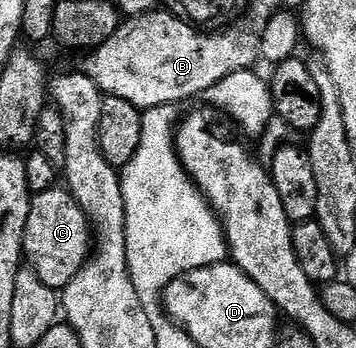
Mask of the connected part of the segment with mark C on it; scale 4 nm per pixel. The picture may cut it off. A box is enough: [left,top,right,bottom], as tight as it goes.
[25,186,91,289]

